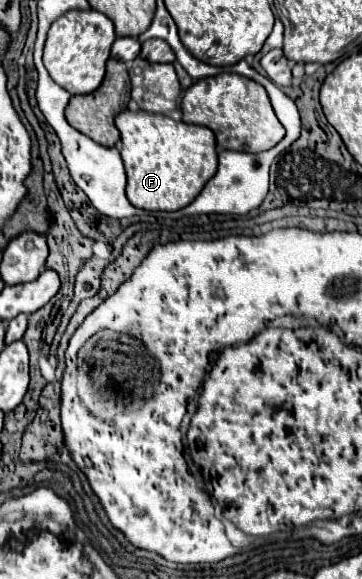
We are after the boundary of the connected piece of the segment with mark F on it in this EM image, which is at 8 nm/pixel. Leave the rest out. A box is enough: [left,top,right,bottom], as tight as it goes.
[116,111,218,211]

